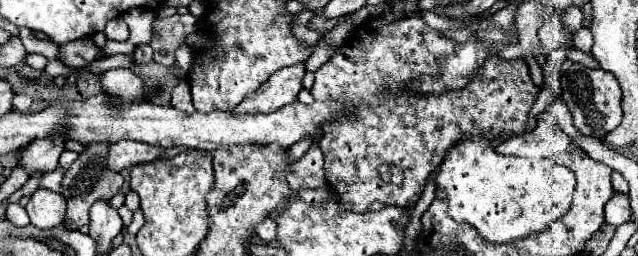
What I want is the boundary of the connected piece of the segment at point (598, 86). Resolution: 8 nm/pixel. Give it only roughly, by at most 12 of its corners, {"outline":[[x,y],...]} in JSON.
{"outline":[[573,63],[563,101],[583,135],[621,123],[621,87],[609,71]]}

